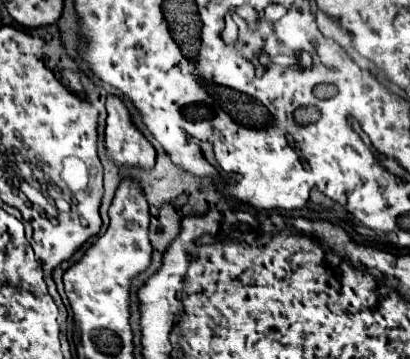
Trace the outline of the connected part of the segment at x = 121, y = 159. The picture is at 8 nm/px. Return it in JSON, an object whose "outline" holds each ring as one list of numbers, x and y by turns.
{"outline":[[106,97,106,149,116,165,138,165,144,169,154,167,156,151,152,143,132,123,130,113,120,97]]}

